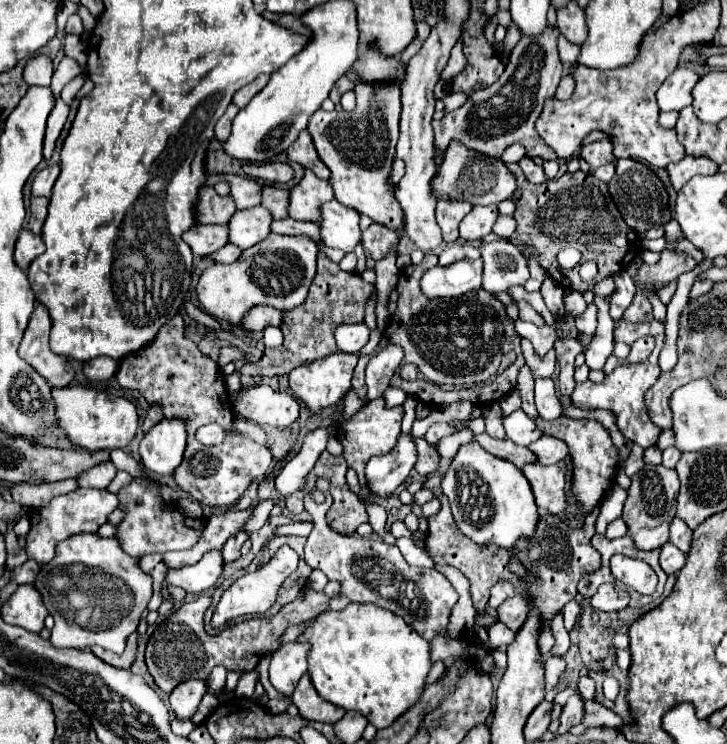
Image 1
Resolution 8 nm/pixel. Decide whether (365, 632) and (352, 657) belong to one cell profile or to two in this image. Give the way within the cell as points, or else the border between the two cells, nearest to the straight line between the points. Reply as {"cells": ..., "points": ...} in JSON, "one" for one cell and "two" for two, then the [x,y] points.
{"cells":"one","points":[[360,650]]}

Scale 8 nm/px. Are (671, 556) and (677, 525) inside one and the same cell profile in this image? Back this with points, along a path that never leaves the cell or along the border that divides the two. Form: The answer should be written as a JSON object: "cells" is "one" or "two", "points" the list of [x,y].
{"cells":"two","points":[[669,542],[672,542],[676,547],[678,547],[678,549],[681,549],[682,553],[684,553],[684,555],[687,556]]}

